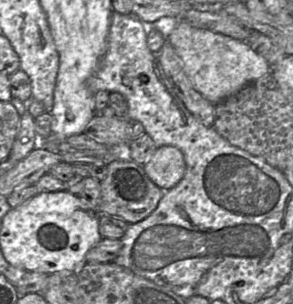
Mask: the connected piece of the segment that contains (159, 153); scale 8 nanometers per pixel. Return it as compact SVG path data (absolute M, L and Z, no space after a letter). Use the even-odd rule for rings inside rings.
M171 145L157 147L143 165L148 178L163 191L173 188L183 178L186 163L182 152Z

